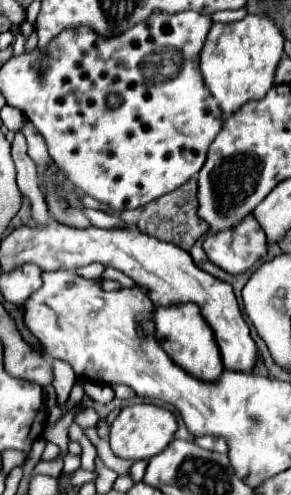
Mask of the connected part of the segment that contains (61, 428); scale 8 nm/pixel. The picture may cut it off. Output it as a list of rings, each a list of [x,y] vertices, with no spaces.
[[[69,411],[69,413],[65,413],[65,415],[59,419],[59,423],[55,426],[47,427],[44,431],[44,438],[59,446],[59,457],[62,458],[65,457],[65,453],[68,453],[68,444],[70,439],[66,437],[71,423],[73,423],[73,413]]]

